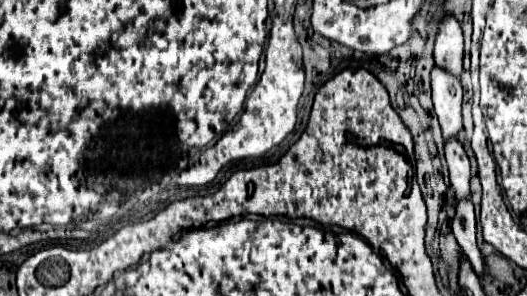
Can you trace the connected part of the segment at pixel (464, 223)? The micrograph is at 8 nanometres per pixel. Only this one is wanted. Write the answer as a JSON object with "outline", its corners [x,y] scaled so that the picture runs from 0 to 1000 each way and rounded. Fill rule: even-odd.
{"outline":[[[892,672],[865,686],[865,726],[858,740],[858,787],[861,787],[880,861],[896,855],[899,841],[911,848],[903,811],[899,693]]]}

